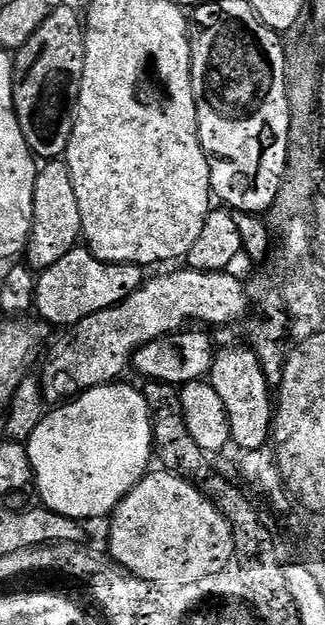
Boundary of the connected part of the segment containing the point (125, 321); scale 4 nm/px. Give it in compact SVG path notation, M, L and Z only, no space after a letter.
M182 269L160 278L148 277L140 290L118 306L97 312L95 317L70 327L69 332L64 333L67 335L52 348L47 363L46 358L42 363L44 395L56 390L60 396L74 396L95 386L105 386L112 381L115 366L119 370L129 366L135 351L146 342L174 334L188 324L208 322L211 326L227 326L246 316L249 290L231 272Z

